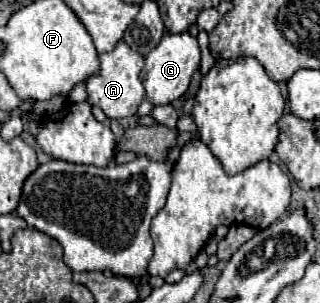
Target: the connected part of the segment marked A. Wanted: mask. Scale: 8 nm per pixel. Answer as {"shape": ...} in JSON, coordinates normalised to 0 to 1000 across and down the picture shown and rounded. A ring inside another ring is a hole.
{"shape":[[[384,132],[359,152],[353,172],[334,172],[334,178],[316,178],[309,185],[316,198],[316,231],[303,251],[284,251],[266,284],[272,284],[272,310],[278,310],[278,343],[291,350],[309,350],[334,389],[397,389],[397,383],[416,383],[428,376],[428,356],[434,343],[447,337],[453,323],[453,290],[434,264],[434,244],[447,231],[447,211],[453,211],[453,191],[428,172],[428,165],[409,165]]]}

